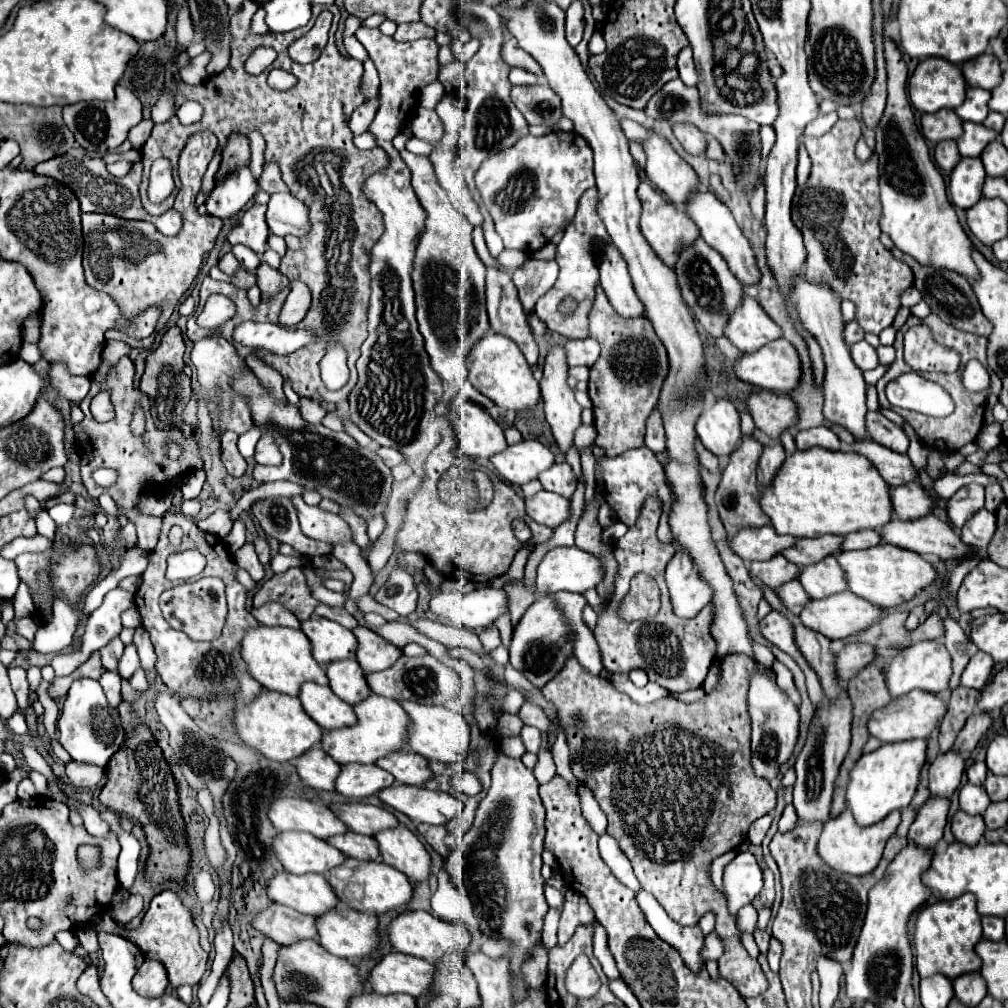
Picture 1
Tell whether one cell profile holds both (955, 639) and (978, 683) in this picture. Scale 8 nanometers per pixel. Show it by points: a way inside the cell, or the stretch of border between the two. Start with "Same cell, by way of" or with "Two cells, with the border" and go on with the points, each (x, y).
Two cells, with the border (960, 686), (960, 677), (962, 676), (962, 673), (964, 672), (966, 665), (970, 662), (970, 659), (979, 650)

